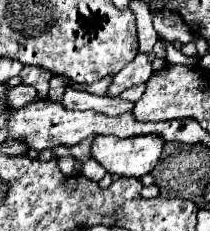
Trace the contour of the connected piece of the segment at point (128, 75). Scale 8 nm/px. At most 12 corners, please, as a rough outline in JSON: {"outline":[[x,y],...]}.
{"outline":[[144,52],[128,62],[112,80],[108,96],[144,84],[152,74]]}

